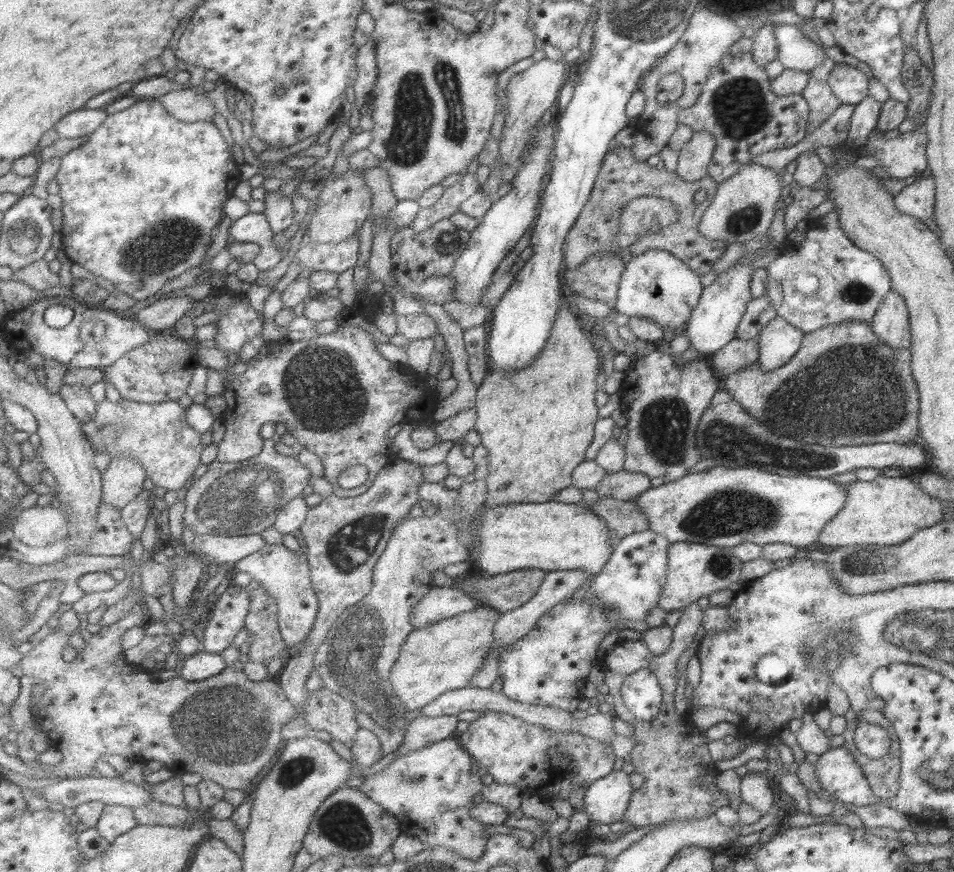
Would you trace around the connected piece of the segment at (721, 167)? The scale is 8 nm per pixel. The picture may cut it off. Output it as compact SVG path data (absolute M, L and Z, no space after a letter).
M741 37L735 44L731 44L731 48L720 58L719 64L711 68L711 72L707 74L707 80L695 102L687 108L680 108L676 117L679 124L685 124L695 132L703 130L713 137L715 150L711 154L707 175L717 185L727 180L740 168L750 164L753 157L797 145L806 135L809 112L807 101L800 94L777 96L771 90L771 82L765 74L765 68L753 63L751 40L751 37Z

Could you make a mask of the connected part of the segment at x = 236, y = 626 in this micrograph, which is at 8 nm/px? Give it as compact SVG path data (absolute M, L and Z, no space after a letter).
M231 583L212 607L213 616L204 632L204 650L217 654L227 650L246 627L250 606L248 587Z

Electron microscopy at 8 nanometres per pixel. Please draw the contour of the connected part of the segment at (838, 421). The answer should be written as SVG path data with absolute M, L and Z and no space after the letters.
M852 320L804 333L801 348L783 365L763 372L758 362L726 376L724 390L741 408L779 436L821 446L911 443L918 437L918 390L910 371L910 350L892 350L875 336L870 323Z

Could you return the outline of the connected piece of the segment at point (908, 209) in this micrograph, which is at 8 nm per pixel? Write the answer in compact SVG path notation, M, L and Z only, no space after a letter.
M931 176L913 180L893 197L895 208L904 215L920 220L929 230L938 233L934 221L934 180Z

